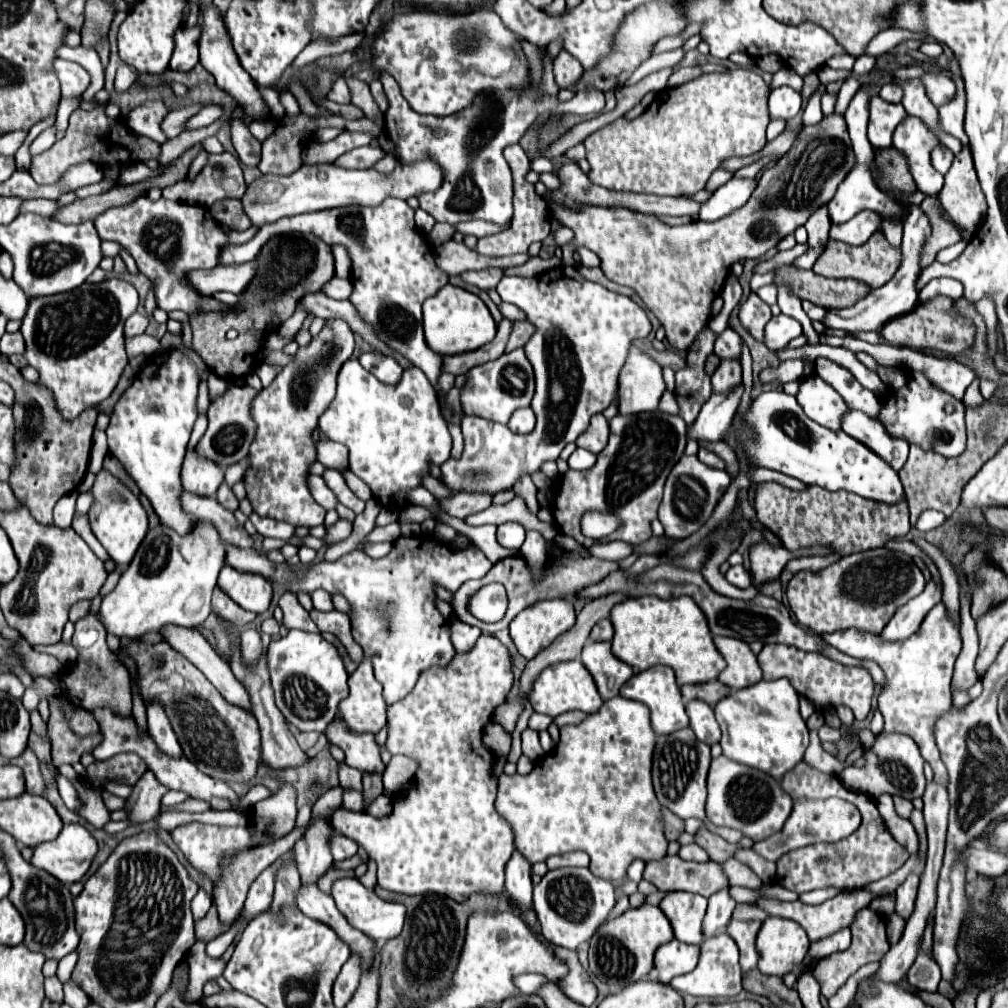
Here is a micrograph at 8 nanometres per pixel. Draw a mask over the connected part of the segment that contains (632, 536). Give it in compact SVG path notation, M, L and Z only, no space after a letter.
M646 411L642 415L616 415L610 419L610 441L598 453L598 461L588 471L568 471L558 491L554 493L552 513L558 529L564 535L574 537L580 545L588 547L596 541L582 535L580 521L588 509L604 509L614 513L622 525L600 541L626 541L642 543L652 537L650 523L656 519L656 511L662 499L662 487L672 471L674 463L684 455L686 447L686 423L678 415L662 411Z

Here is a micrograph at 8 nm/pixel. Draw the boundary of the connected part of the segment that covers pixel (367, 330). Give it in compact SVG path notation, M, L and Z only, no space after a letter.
M318 291L314 295L302 297L300 303L308 311L316 313L316 317L322 317L322 319L346 319L346 323L352 327L352 331L358 333L366 343L370 343L376 351L380 351L382 355L394 357L402 369L414 367L410 361L406 361L402 355L398 355L398 351L394 351L392 347L386 347L386 343L382 343L382 339L378 339L374 327L370 327L370 323L364 323L364 319L358 315L358 311L354 311L354 305L350 301L336 301L336 299L326 297L322 291Z

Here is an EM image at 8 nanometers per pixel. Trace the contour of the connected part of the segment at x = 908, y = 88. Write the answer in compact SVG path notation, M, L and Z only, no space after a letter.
M906 79L902 83L898 83L904 91L902 97L902 105L910 115L918 115L924 117L928 121L928 125L932 125L934 129L938 127L938 117L936 117L936 107L930 103L930 99L926 97L926 91L922 89L922 83L918 79Z

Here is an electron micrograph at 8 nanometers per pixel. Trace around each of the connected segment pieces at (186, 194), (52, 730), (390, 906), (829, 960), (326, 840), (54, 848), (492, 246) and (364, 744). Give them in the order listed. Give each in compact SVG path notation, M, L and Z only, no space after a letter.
M232 153L208 155L204 169L198 173L196 181L180 181L162 190L162 196L170 201L192 203L210 207L218 199L236 197L240 199L246 191L240 161Z
M50 699L48 735L50 735L50 741L52 741L52 759L54 759L56 767L62 765L62 763L80 761L80 755L84 751L92 751L100 743L100 735L80 739L70 731L58 699Z
M344 877L344 879L334 881L332 897L336 901L338 911L342 911L342 915L346 917L346 921L352 927L356 927L358 931L362 931L364 935L368 935L370 939L374 939L376 943L384 943L390 937L400 935L402 925L404 925L406 907L400 903L388 903L388 901L380 899L372 889L366 889L356 877Z
M864 907L862 911L858 911L854 923L850 925L852 929L852 945L846 949L846 951L840 951L840 953L832 953L828 957L824 957L822 961L816 963L816 969L814 969L814 975L822 987L822 995L826 999L830 999L832 995L836 995L836 991L846 983L846 979L856 973L862 965L870 963L870 961L880 961L886 951L890 949L888 945L888 939L886 939L886 925L884 925L884 917L876 911L872 911L870 907Z
M332 815L316 817L294 845L302 883L316 883L334 861L330 853L330 839L336 831L330 819Z
M68 823L54 841L46 841L34 849L30 863L70 885L84 877L96 853L98 843L88 829L80 823Z
M520 143L516 145L508 145L504 149L504 158L506 159L513 177L513 216L512 223L506 231L500 231L496 235L490 237L482 237L478 239L478 245L474 247L476 253L486 255L486 257L506 257L506 255L516 255L516 253L526 253L530 243L538 241L538 239L546 239L550 235L550 209L546 205L546 201L542 197L536 195L534 185L524 181L524 175L528 173L528 165L530 159L524 153L524 149L520 147Z
M334 719L334 723L330 723L330 727L326 729L326 737L332 745L338 745L346 753L346 765L362 773L384 775L386 765L380 759L382 747L376 743L372 733L354 735L342 723L338 723L338 719Z

